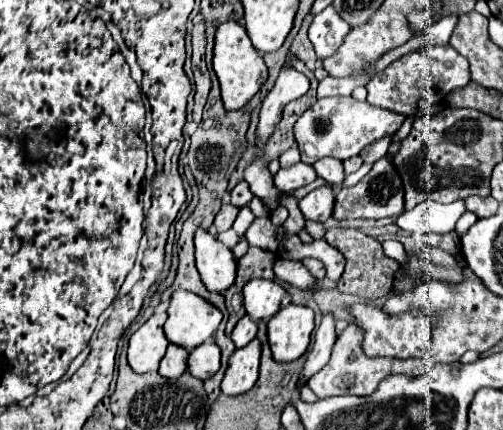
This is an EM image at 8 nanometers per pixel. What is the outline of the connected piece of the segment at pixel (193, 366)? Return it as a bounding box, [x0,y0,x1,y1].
[187,341,221,379]

